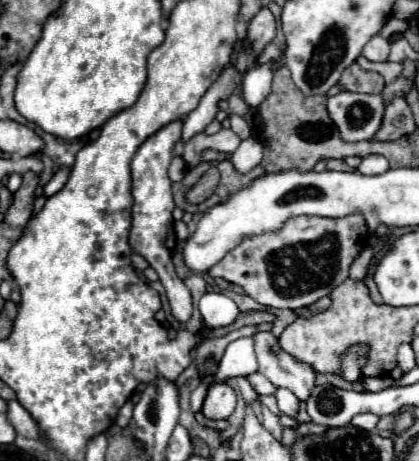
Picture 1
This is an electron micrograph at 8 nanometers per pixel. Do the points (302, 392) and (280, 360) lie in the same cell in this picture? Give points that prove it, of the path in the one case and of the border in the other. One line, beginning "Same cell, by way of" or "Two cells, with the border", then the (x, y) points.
Same cell, by way of (299, 378)

